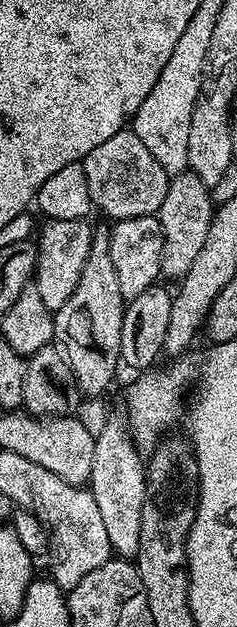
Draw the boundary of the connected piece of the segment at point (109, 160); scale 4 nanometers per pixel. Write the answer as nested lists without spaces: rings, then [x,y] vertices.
[[[131,129],[114,133],[114,137],[102,141],[98,149],[90,149],[90,153],[82,160],[82,166],[93,208],[109,215],[109,220],[156,215],[159,212],[170,177],[162,169],[162,165],[158,165],[158,161],[150,157],[150,149],[146,149],[142,141],[138,141]]]

